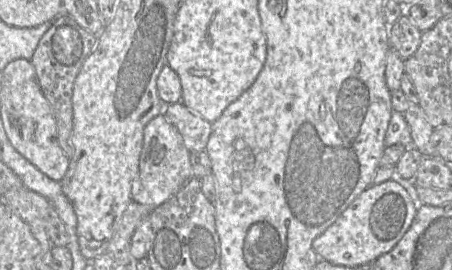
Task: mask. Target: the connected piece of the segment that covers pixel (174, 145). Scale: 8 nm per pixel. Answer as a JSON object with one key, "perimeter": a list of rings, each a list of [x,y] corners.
{"perimeter":[[[163,113],[154,117],[144,128],[143,147],[139,160],[138,176],[132,183],[132,201],[155,209],[176,194],[181,187],[193,176],[190,162],[190,151],[184,145],[182,136],[166,119]]]}

